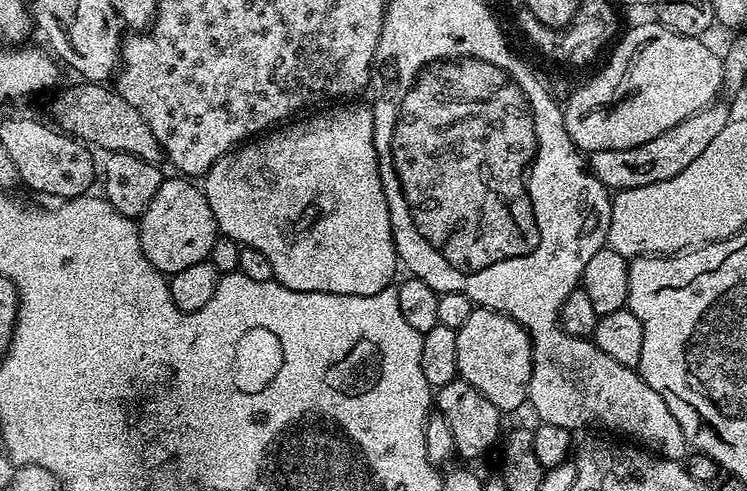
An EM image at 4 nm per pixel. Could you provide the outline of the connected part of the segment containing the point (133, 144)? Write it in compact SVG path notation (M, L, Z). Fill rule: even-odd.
M100 82L76 83L80 84L72 84L69 88L61 87L51 97L52 116L56 119L54 124L59 131L75 136L80 143L87 144L93 149L101 148L101 153L104 154L125 152L151 164L161 163L160 143L158 138L154 138L154 130L146 126L146 118L142 118L142 114L138 114L138 110L134 110L134 106L126 102L126 98L122 98L111 87Z

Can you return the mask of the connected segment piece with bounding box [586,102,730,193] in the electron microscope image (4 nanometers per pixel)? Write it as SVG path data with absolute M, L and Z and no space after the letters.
M720 103L695 112L690 118L678 122L678 126L670 126L670 130L658 134L658 138L650 138L650 142L642 146L634 146L630 150L598 150L587 157L586 163L594 178L598 178L598 182L613 193L650 186L654 182L666 182L666 178L682 174L682 170L686 170L686 166L690 166L690 162L694 162L694 158L698 158L698 154L702 154L702 150L706 150L706 146L710 146L718 134L722 134L730 113L727 106Z

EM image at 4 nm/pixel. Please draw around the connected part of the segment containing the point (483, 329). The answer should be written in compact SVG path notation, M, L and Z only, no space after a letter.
M473 307L470 318L456 329L458 376L470 382L478 394L498 406L501 414L516 412L528 404L532 377L532 340L514 318L489 308Z

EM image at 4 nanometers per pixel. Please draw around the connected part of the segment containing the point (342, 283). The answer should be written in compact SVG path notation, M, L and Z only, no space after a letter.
M344 102L339 106L328 106L323 109L321 116L312 116L309 120L297 119L295 122L285 123L251 142L245 142L234 152L227 152L202 177L202 187L206 194L206 202L210 202L210 210L214 210L216 227L223 235L234 238L246 248L262 250L270 262L272 279L276 283L286 286L290 290L299 292L325 292L339 296L369 296L378 294L382 289L393 283L392 275L398 269L396 243L392 237L392 223L390 210L386 202L386 194L382 190L380 167L374 146L374 118L371 107L367 103Z

